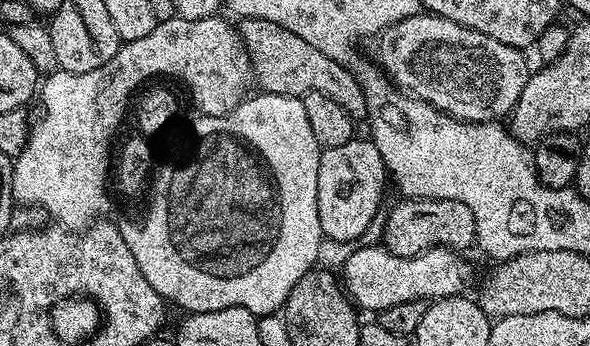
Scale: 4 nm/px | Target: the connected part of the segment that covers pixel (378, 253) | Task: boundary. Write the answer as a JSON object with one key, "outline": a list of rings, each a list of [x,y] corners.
{"outline":[[[383,246],[357,247],[342,266],[342,287],[357,309],[378,314],[398,302],[441,300],[465,291],[472,268],[451,248],[431,248],[417,256],[399,256]]]}

